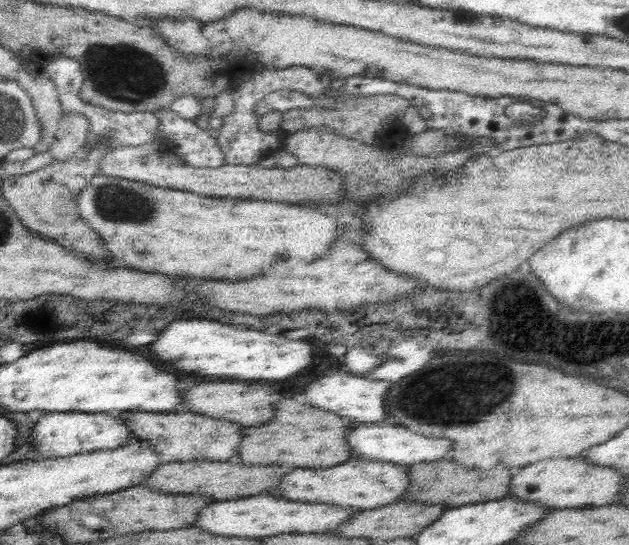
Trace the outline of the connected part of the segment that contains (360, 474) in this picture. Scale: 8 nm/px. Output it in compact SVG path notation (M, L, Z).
M344 461L342 465L326 469L284 470L278 487L272 491L275 498L294 503L328 503L338 507L372 510L392 503L406 489L406 475L400 467L390 463L366 463L366 461Z

